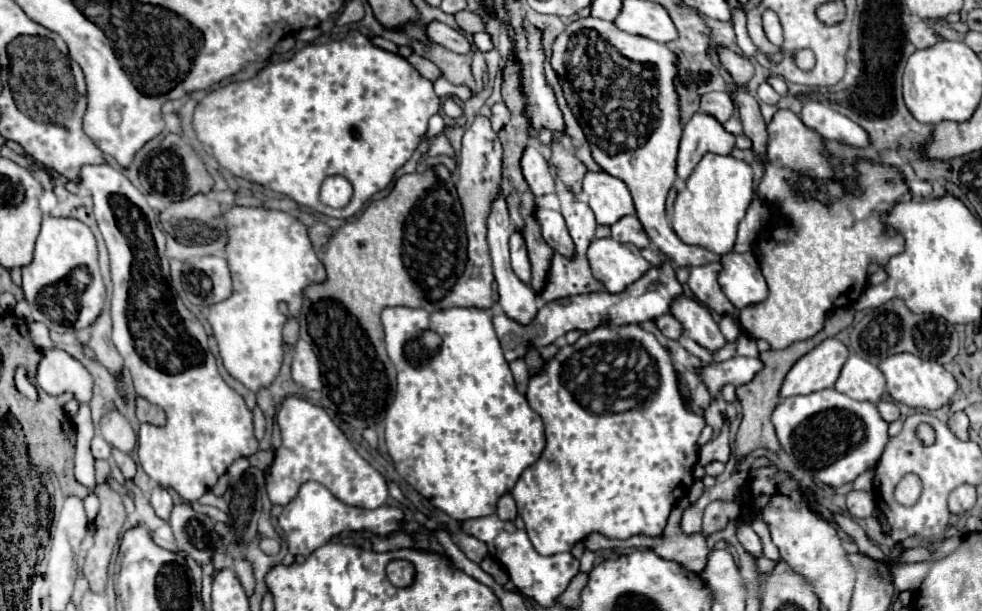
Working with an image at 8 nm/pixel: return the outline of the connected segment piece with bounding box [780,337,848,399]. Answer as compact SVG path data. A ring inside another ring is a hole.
M834 337L822 341L802 359L798 359L794 367L788 371L780 389L780 397L786 399L792 395L834 387L846 357L848 347L844 343L840 343Z

